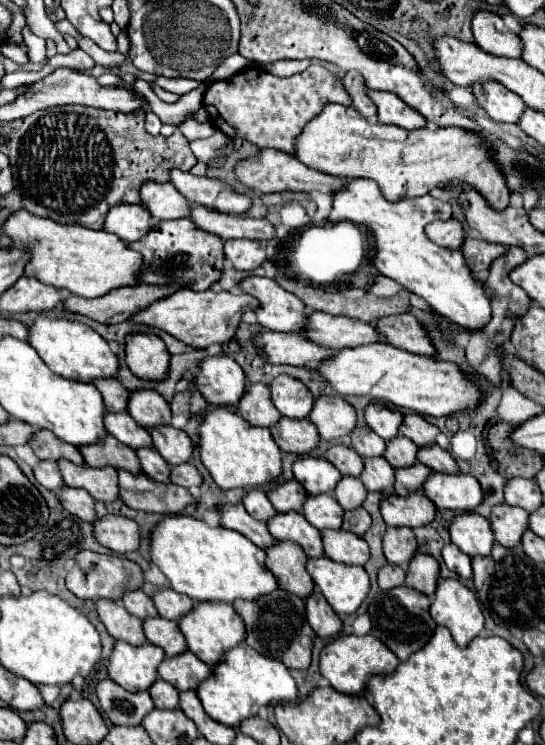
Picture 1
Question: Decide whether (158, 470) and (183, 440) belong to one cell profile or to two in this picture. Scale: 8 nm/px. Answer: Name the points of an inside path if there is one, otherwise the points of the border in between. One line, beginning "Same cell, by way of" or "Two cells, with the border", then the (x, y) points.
Two cells, with the border (152, 447), (159, 454), (161, 454), (161, 456), (167, 461), (167, 464), (170, 464), (170, 466)

